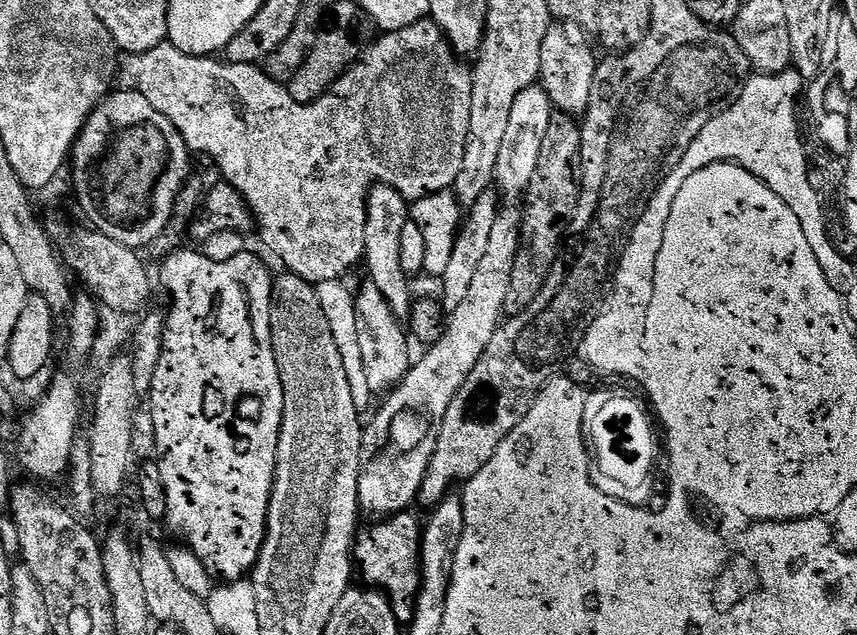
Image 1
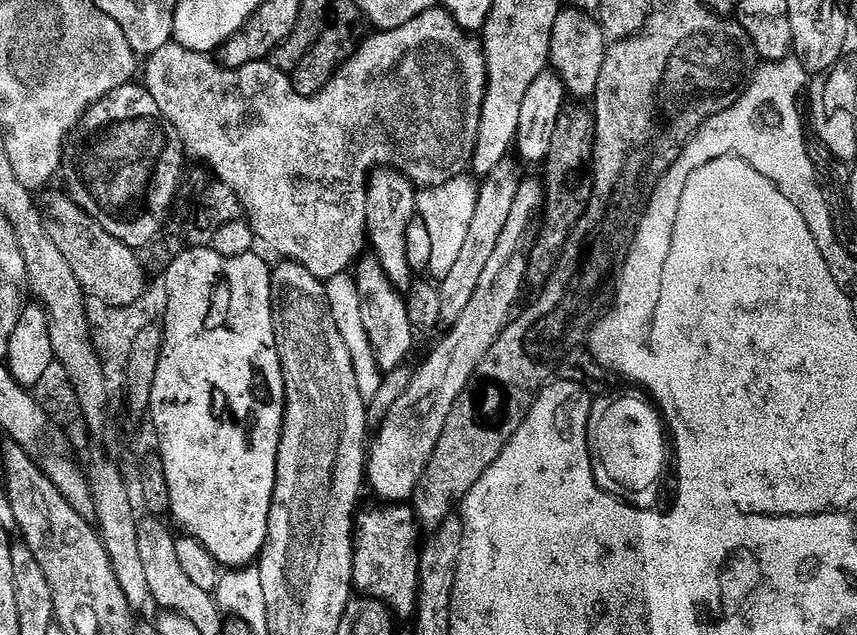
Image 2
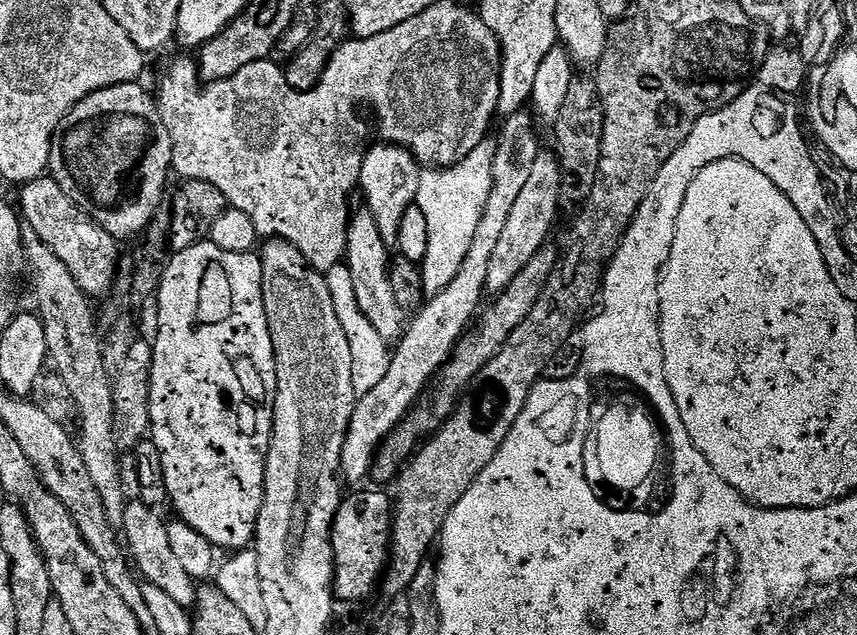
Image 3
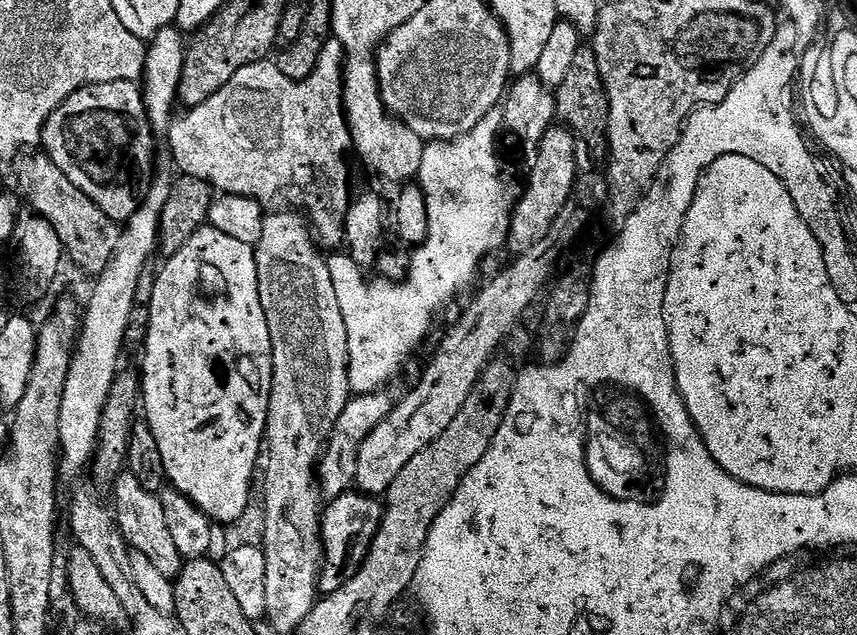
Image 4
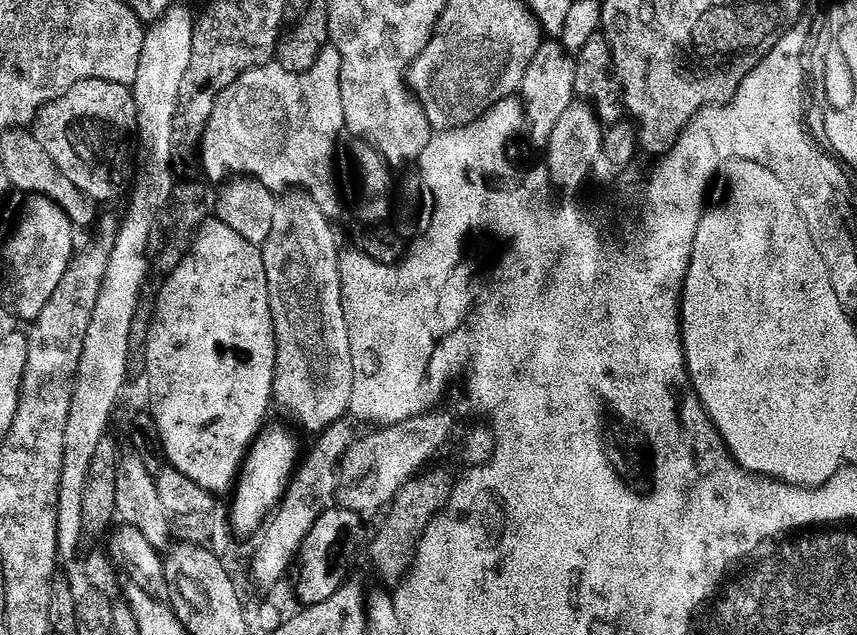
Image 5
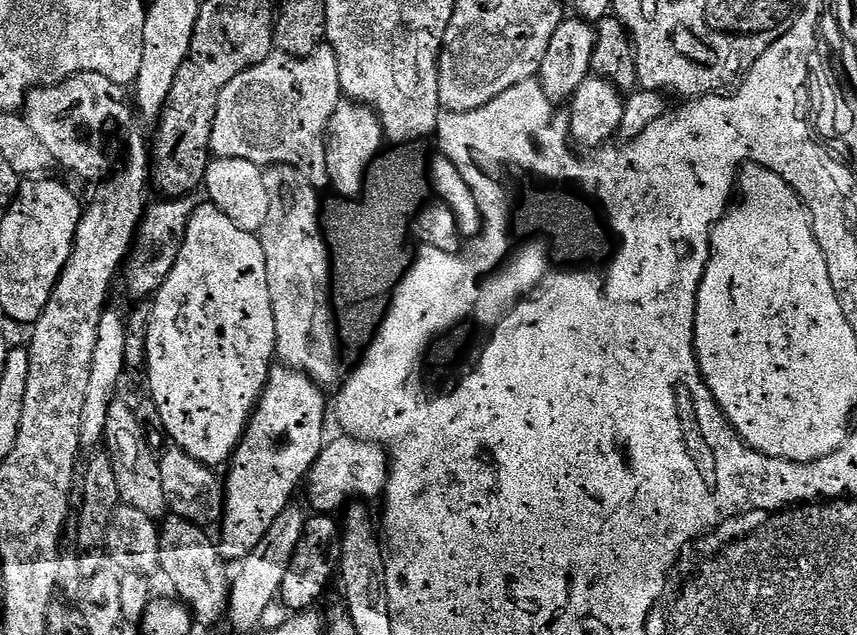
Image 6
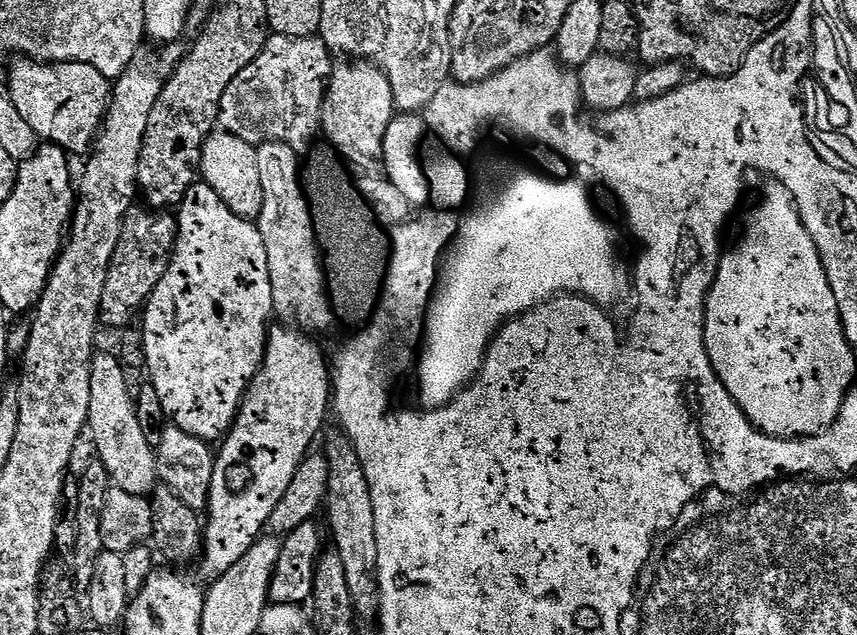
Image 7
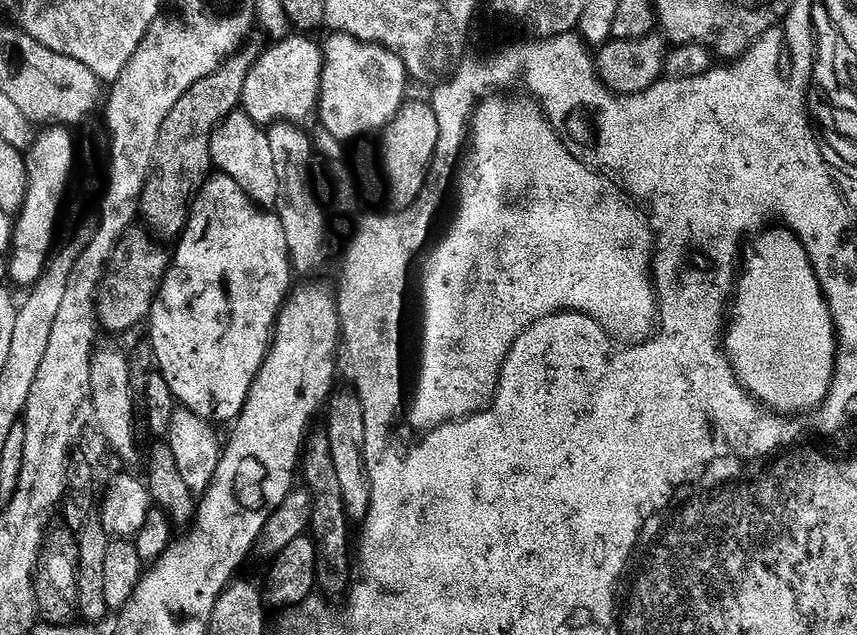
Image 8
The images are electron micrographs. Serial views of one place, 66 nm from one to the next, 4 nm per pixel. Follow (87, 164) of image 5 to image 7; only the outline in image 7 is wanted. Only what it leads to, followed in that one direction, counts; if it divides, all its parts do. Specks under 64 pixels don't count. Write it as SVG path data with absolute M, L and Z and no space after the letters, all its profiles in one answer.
M31 58L11 61L6 85L18 114L30 122L41 141L64 148L69 154L95 145L112 102L113 85L89 64L45 64Z

